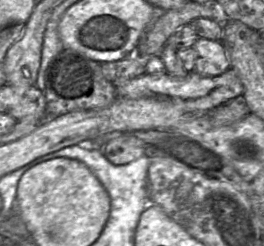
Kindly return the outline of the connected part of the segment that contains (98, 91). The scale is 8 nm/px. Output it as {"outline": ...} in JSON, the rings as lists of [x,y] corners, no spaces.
{"outline":[[[64,49],[46,71],[43,91],[47,114],[59,117],[74,111],[106,108],[117,98],[116,86],[103,75],[101,63]]]}

